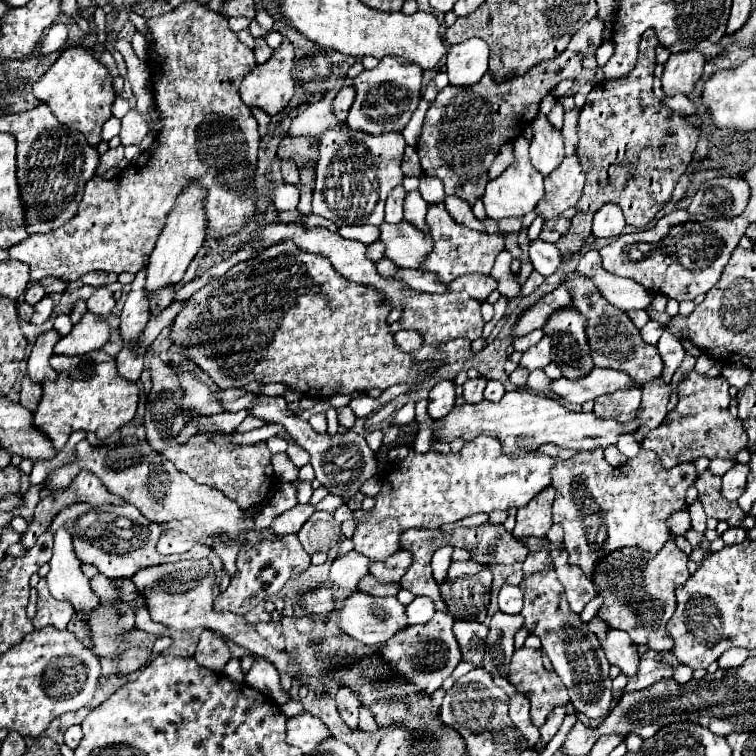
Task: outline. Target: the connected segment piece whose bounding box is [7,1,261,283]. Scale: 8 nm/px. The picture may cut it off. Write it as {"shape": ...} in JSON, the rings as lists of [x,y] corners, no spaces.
{"shape":[[[191,1],[183,3],[171,13],[153,17],[147,21],[149,33],[149,69],[153,83],[155,105],[161,113],[163,131],[155,137],[153,145],[141,153],[123,173],[113,179],[93,177],[85,185],[85,195],[79,203],[77,215],[67,221],[57,231],[45,235],[33,235],[23,243],[7,249],[9,259],[23,261],[31,267],[31,281],[41,281],[43,277],[57,277],[63,281],[77,281],[81,275],[91,271],[113,271],[113,273],[139,273],[147,265],[149,255],[155,247],[159,233],[163,231],[165,217],[175,205],[175,197],[193,181],[205,187],[205,217],[207,217],[207,237],[223,239],[231,233],[241,231],[251,217],[257,213],[257,191],[255,191],[255,169],[257,169],[257,149],[261,135],[257,131],[257,121],[247,105],[239,97],[239,85],[243,77],[257,65],[251,47],[243,45],[239,37],[229,29],[227,17],[209,11],[205,5]]]}

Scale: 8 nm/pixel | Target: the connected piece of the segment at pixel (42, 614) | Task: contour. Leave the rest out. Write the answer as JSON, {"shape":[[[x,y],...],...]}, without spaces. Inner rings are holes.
{"shape":[[[41,579],[37,583],[37,593],[39,593],[39,601],[37,601],[37,615],[33,619],[35,629],[43,629],[47,625],[53,625],[57,629],[65,629],[71,615],[75,613],[71,609],[71,603],[67,601],[57,601],[51,597],[49,589],[47,589],[47,581]]]}

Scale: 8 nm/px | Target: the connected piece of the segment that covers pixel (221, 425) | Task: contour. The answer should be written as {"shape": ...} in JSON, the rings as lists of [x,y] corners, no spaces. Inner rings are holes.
{"shape":[[[241,409],[241,411],[237,411],[237,413],[219,413],[219,415],[213,415],[213,417],[199,417],[199,419],[191,421],[191,423],[187,423],[187,425],[183,427],[183,431],[177,435],[175,443],[185,443],[189,437],[193,437],[193,435],[197,435],[197,433],[201,433],[201,431],[207,431],[207,433],[211,433],[211,431],[231,433],[231,431],[235,431],[235,427],[237,427],[247,415],[249,415],[247,409],[245,409],[245,411]]]}

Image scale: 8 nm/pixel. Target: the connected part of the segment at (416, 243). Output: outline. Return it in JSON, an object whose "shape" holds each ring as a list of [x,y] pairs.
{"shape":[[[401,221],[397,225],[381,225],[381,241],[387,245],[387,259],[399,267],[417,269],[423,257],[431,253],[431,235],[415,229],[411,223]]]}

